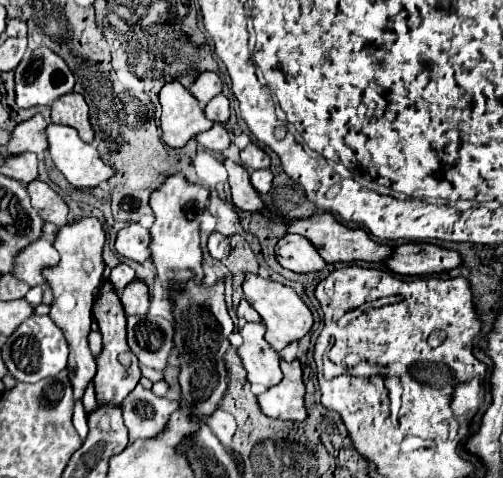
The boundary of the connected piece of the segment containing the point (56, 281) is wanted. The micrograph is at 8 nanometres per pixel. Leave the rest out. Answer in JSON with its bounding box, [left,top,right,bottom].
[42,216,104,398]

